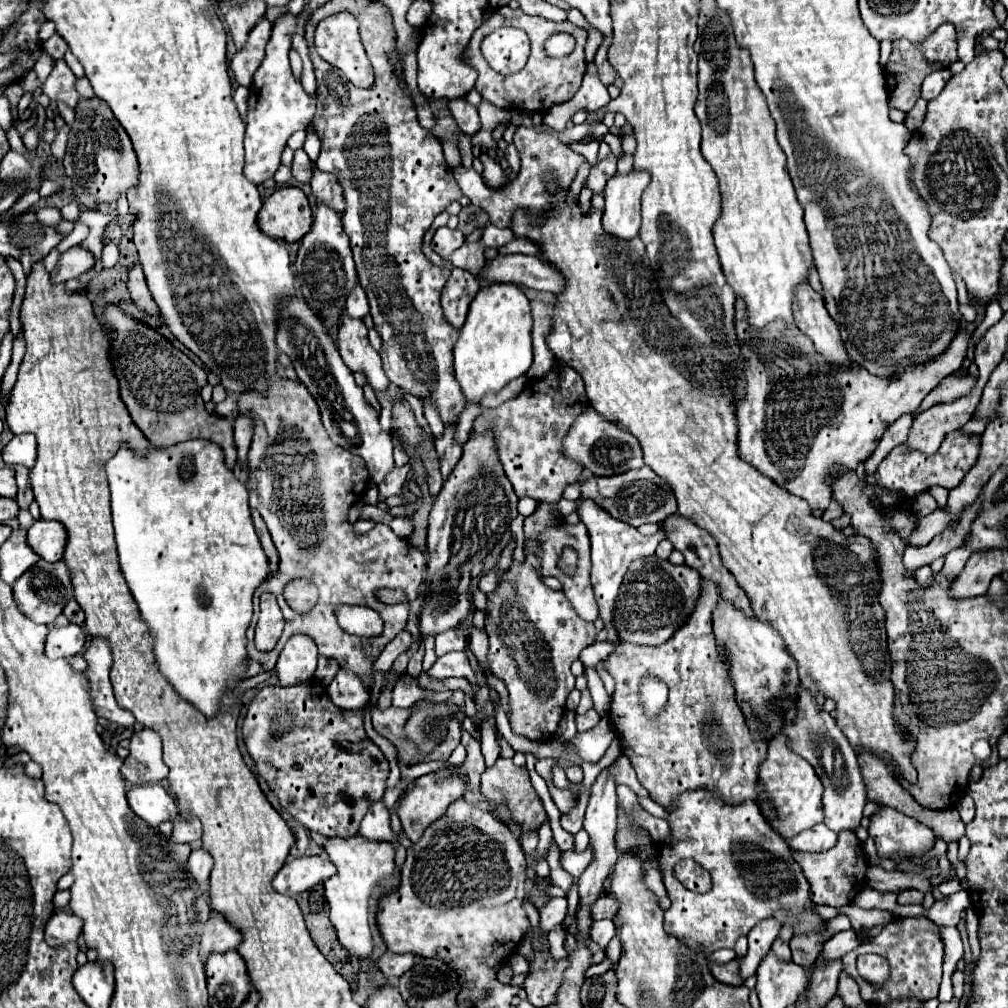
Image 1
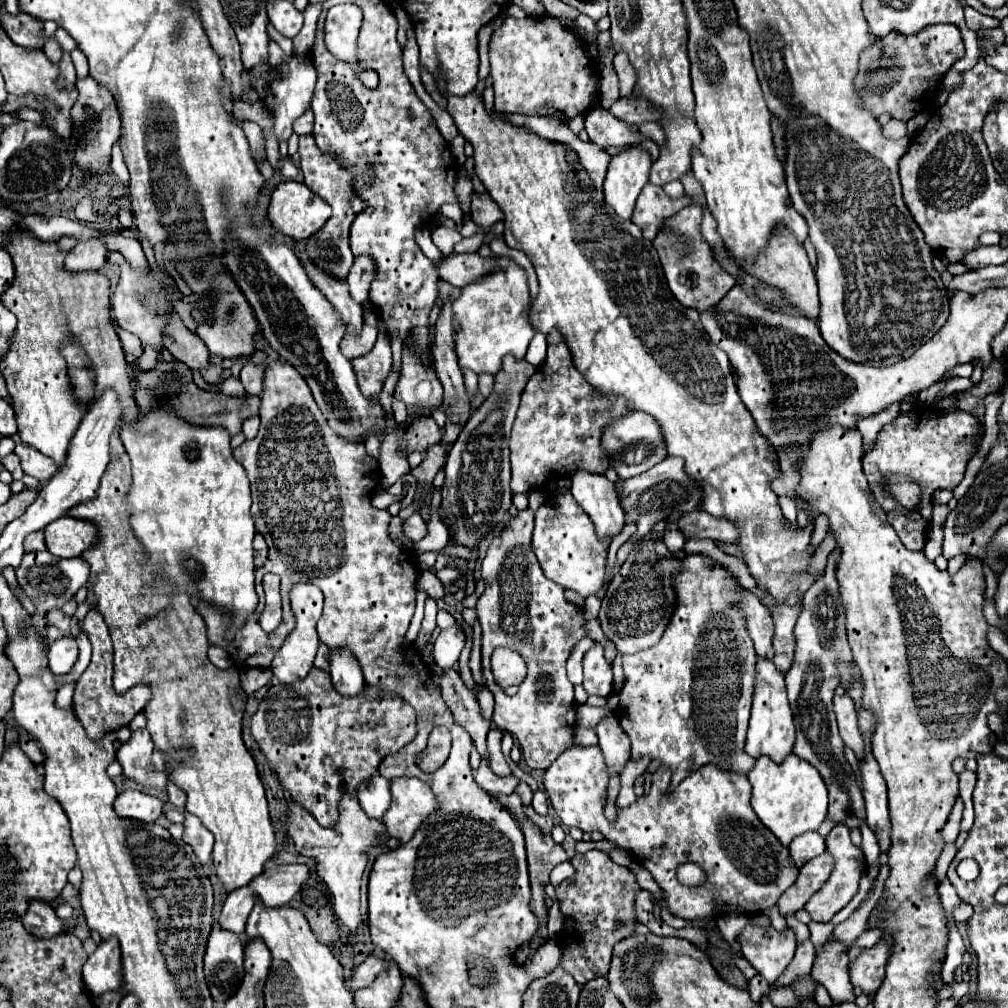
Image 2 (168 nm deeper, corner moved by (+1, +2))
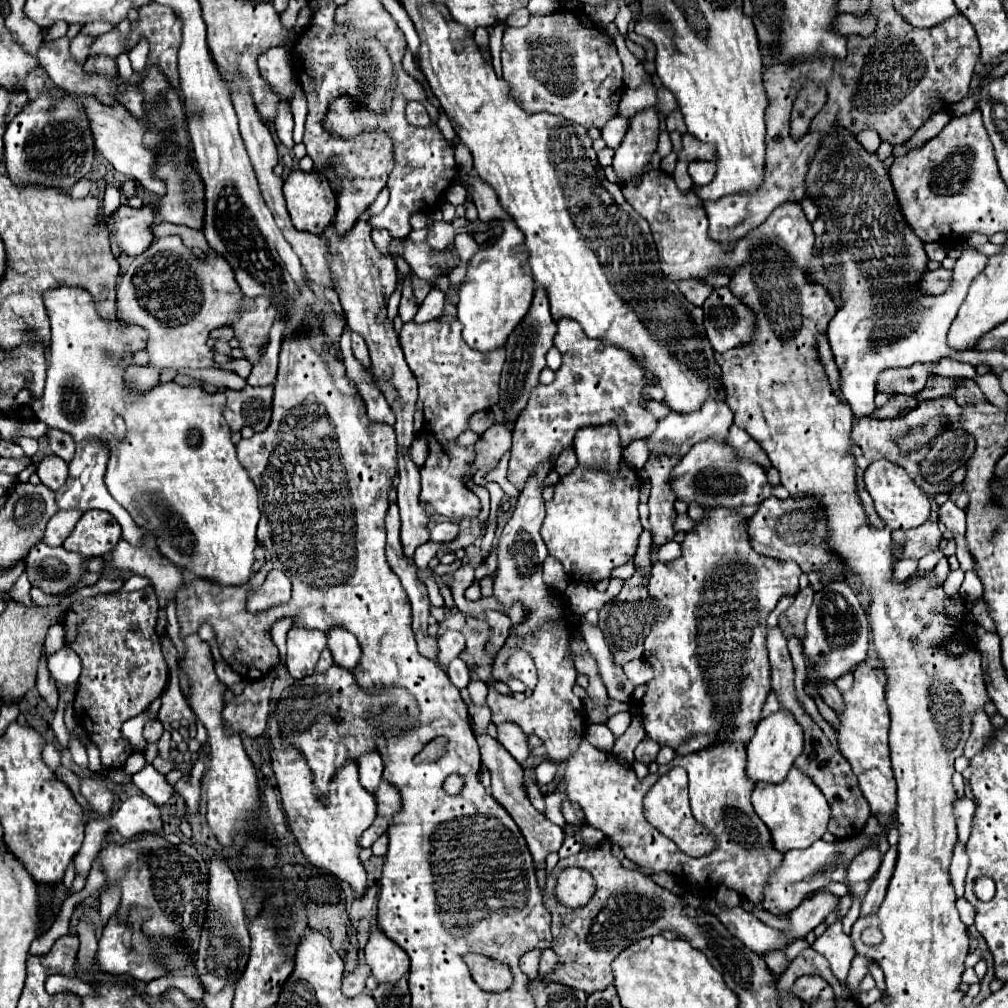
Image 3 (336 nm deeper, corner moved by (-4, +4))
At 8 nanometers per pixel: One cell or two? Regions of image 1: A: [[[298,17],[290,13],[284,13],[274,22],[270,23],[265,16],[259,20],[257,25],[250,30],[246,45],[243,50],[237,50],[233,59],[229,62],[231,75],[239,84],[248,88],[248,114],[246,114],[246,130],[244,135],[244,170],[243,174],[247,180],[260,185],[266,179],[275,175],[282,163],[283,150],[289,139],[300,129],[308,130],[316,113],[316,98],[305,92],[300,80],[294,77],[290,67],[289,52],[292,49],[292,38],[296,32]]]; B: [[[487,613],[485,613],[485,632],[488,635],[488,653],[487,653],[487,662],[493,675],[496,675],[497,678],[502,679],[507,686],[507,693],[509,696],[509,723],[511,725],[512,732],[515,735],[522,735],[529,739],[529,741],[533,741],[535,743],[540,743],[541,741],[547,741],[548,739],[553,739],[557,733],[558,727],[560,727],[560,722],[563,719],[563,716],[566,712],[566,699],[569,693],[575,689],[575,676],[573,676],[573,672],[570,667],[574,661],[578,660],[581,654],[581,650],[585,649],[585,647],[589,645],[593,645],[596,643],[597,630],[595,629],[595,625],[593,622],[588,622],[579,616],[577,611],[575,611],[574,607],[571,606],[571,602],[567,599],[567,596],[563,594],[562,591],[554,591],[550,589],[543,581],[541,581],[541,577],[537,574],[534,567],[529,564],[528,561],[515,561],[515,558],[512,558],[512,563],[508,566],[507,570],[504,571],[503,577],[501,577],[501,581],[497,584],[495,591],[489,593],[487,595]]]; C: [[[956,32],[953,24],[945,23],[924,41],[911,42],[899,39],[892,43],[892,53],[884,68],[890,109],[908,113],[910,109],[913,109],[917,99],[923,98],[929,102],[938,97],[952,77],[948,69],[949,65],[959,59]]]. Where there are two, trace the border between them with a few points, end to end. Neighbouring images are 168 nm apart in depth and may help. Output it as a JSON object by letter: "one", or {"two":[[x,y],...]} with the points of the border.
{"A":{"two":[[272,23],[270,36],[265,46],[264,58],[253,73],[249,88]]},"B":"one","C":{"two":[[947,68],[933,71],[922,81],[920,97]]}}

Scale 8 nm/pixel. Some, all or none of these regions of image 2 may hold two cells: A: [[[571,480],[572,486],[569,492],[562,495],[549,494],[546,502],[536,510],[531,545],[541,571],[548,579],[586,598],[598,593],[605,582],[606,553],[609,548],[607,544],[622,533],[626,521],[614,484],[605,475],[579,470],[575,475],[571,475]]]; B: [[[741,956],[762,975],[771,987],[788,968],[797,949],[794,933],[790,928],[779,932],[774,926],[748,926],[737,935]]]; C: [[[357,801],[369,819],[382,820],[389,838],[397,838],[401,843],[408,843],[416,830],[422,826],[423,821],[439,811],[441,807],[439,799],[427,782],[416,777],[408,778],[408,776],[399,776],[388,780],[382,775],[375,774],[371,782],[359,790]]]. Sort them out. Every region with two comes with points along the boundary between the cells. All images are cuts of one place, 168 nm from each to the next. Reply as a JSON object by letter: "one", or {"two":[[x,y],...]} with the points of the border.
{"A":{"two":[[570,491],[575,503],[591,521],[595,535],[607,543]]},"B":"one","C":{"two":[[391,780],[389,807],[385,811],[382,820]]}}

